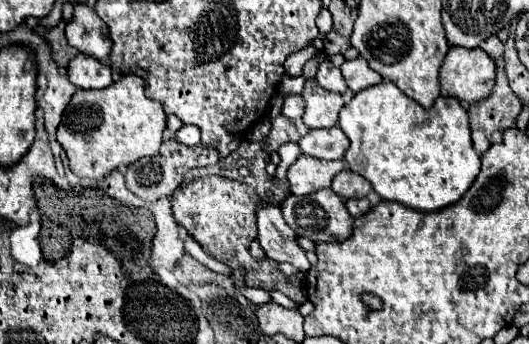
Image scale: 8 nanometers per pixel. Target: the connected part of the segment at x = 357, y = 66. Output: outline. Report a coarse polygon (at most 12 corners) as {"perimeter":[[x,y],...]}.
{"perimeter":[[362,57],[344,61],[340,69],[352,93],[378,85],[374,73]]}

